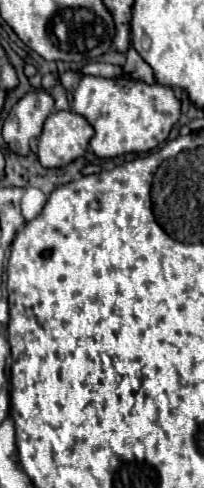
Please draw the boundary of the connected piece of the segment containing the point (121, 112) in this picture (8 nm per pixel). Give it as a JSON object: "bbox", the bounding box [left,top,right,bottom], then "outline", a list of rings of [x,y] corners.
{"bbox":[72,76,180,158],"outline":[[[84,76],[78,84],[78,88],[74,90],[72,106],[74,106],[74,112],[84,116],[90,122],[90,126],[94,128],[90,148],[92,148],[96,158],[116,158],[116,156],[130,154],[130,152],[150,152],[166,142],[172,126],[180,118],[180,100],[176,98],[172,88],[160,86],[160,84],[148,86],[144,82],[136,82],[128,76],[120,76],[116,80]]]}

